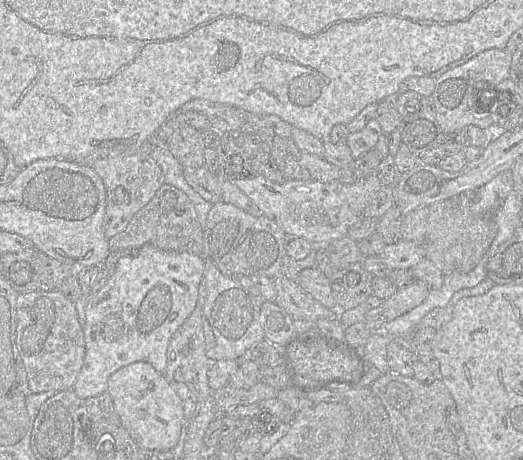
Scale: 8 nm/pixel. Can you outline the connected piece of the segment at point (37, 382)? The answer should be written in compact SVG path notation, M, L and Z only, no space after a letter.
M60 291L20 293L16 300L16 345L33 393L73 389L85 356L83 327L75 302Z

